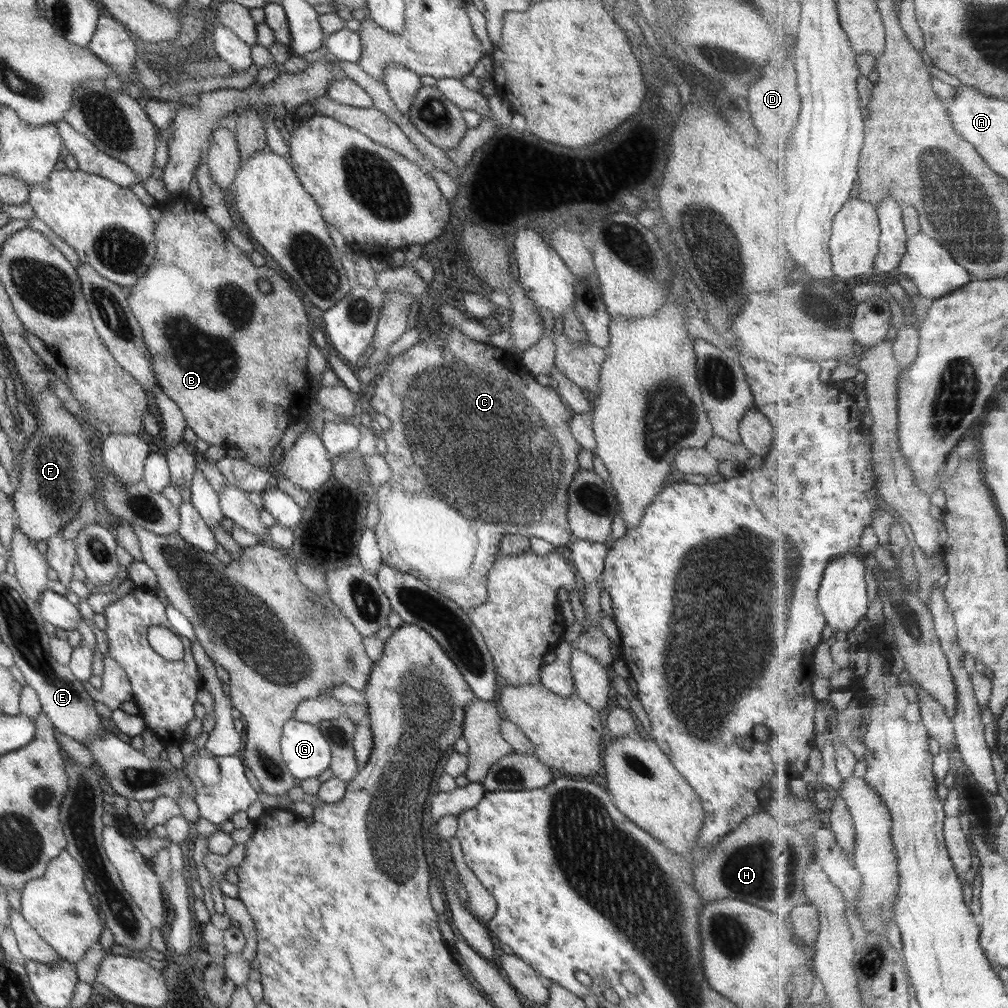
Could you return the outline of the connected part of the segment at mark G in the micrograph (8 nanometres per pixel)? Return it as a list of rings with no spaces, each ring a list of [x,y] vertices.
[[[285,721],[280,738],[280,753],[287,771],[300,781],[318,777],[330,763],[330,750],[317,725]]]

